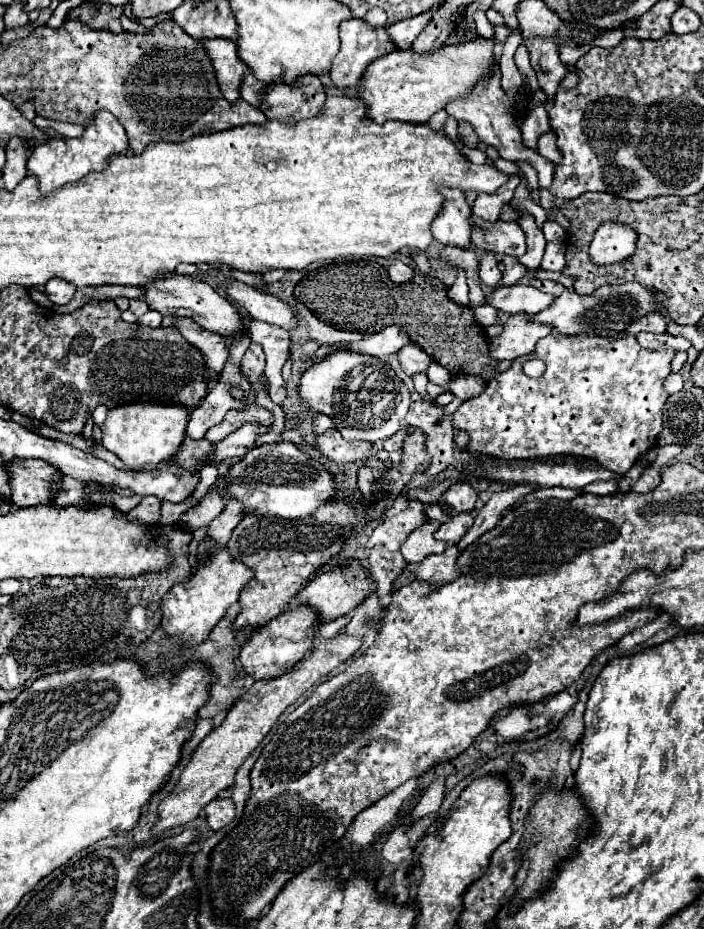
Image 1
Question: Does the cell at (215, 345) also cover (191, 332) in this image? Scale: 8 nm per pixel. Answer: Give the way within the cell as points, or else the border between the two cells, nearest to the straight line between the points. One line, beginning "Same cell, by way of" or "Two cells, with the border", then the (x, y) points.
Same cell, by way of (203, 341)

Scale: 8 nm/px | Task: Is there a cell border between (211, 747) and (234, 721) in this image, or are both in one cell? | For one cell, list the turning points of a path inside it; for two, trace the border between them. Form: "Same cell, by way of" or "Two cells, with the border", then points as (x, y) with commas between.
Same cell, by way of (225, 737)

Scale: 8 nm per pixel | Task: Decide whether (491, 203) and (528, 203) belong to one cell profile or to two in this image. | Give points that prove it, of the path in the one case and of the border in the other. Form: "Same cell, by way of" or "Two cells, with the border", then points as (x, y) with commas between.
Two cells, with the border (510, 204), (510, 201), (514, 197), (516, 188), (522, 181), (520, 179), (520, 176), (518, 175)

